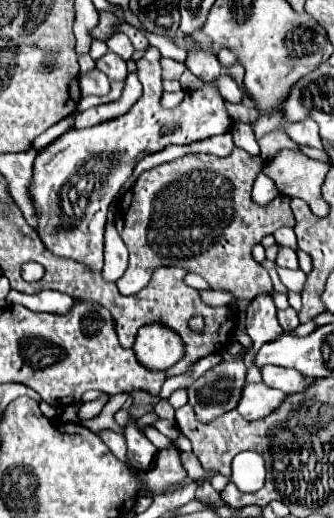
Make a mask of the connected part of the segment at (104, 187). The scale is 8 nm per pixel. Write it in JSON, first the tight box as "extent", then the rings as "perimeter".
{"extent":[31,47,231,271],"perimeter":[[[147,47],[143,57],[137,59],[137,71],[139,79],[143,83],[143,97],[121,117],[103,121],[93,127],[85,129],[69,129],[61,137],[57,137],[53,143],[43,147],[33,165],[33,177],[31,177],[31,201],[35,205],[35,213],[39,213],[39,227],[37,235],[47,245],[47,249],[65,259],[83,261],[87,269],[101,271],[103,269],[103,231],[107,223],[107,213],[111,201],[117,197],[125,181],[129,179],[129,169],[137,165],[139,159],[143,159],[149,153],[157,153],[167,145],[187,145],[193,141],[201,141],[213,135],[221,135],[231,131],[231,117],[227,115],[223,107],[223,97],[213,85],[205,85],[199,91],[189,91],[185,95],[185,101],[181,101],[175,109],[163,109],[161,107],[161,65],[159,65],[161,53],[157,47]]]}

